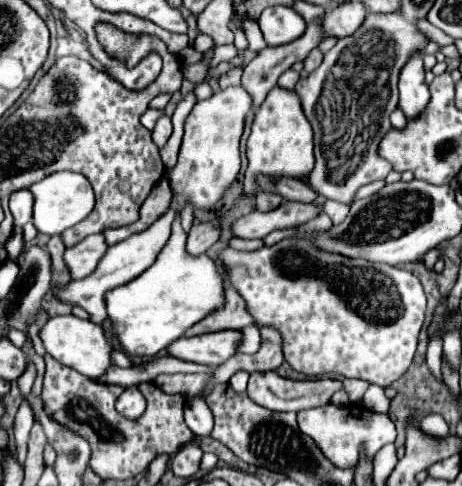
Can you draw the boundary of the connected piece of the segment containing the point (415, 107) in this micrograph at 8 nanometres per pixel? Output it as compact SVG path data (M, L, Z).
M414 52L404 68L400 70L398 78L398 90L400 90L400 108L404 110L406 118L416 118L418 112L422 112L430 100L428 86L424 82L424 66L422 66L422 54Z

